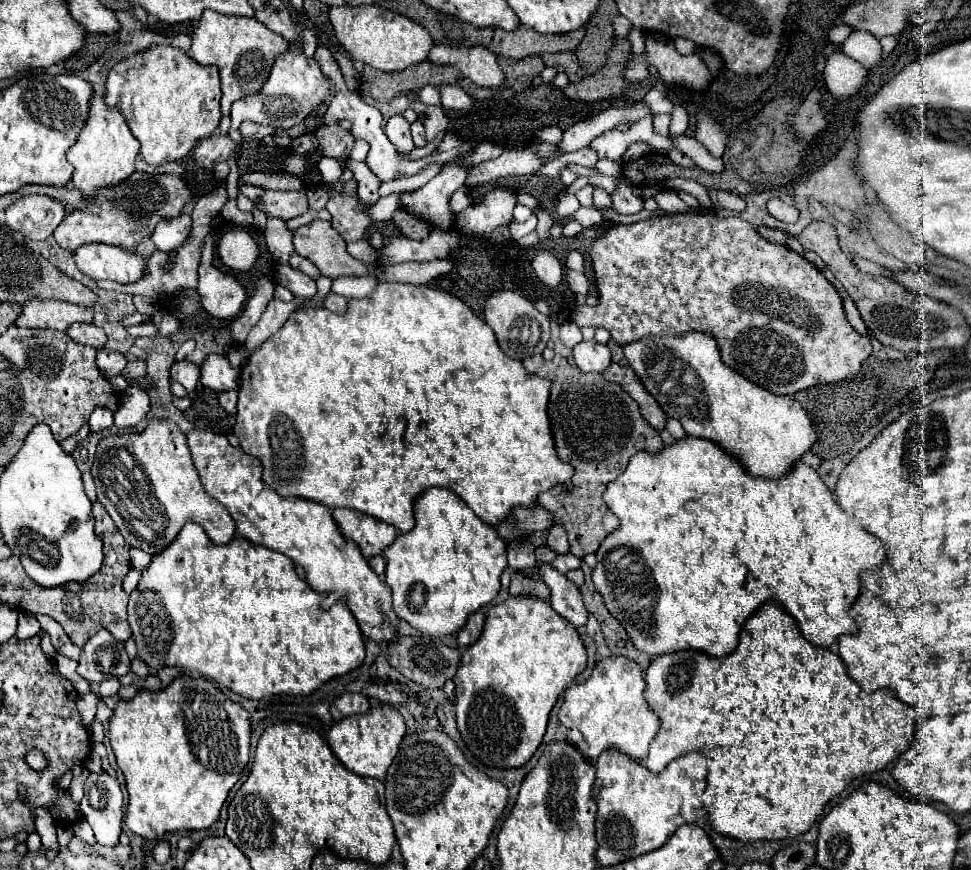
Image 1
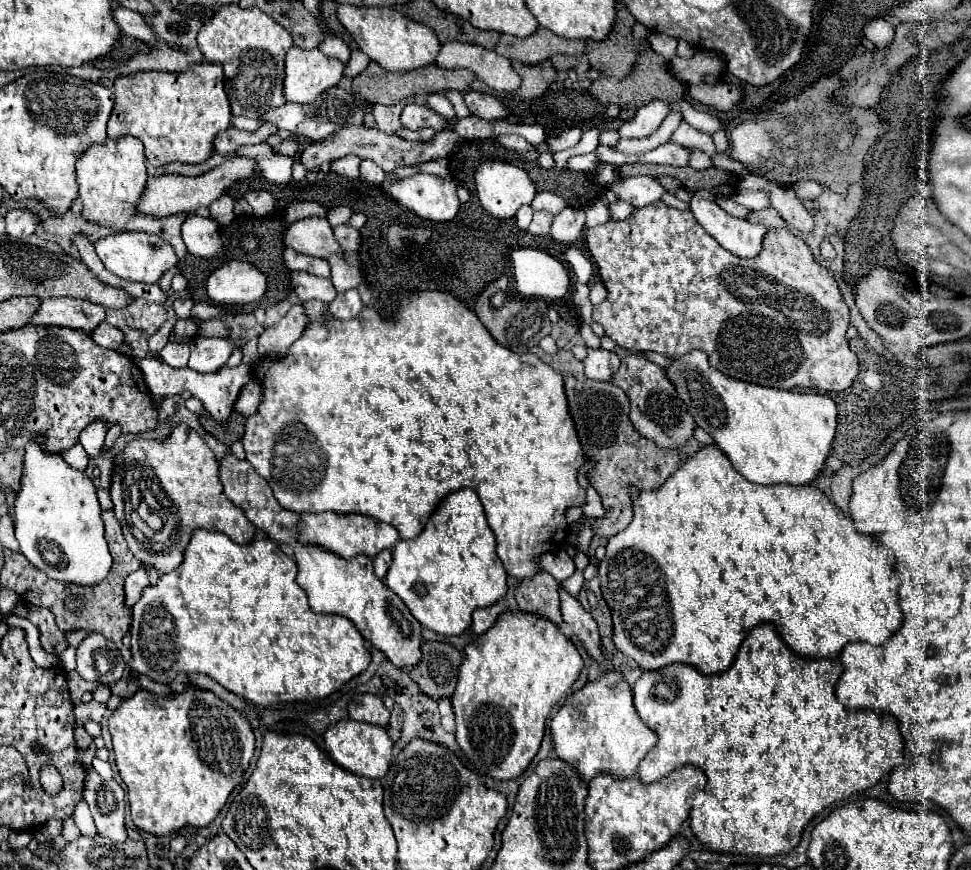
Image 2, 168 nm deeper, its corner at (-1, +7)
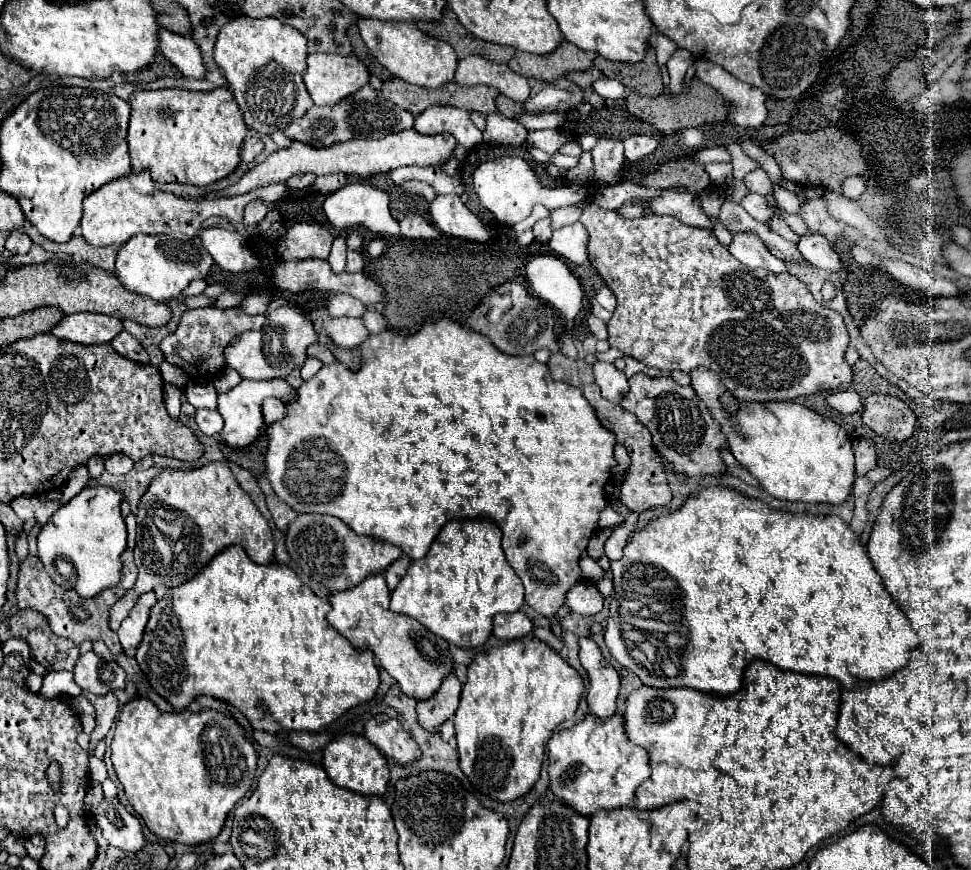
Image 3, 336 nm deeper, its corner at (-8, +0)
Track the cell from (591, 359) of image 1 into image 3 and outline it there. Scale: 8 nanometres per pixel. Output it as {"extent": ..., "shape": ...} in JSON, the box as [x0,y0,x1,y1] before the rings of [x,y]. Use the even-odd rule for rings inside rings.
{"extent":[594,361,628,403],"shape":[[[596,361],[594,363],[594,377],[596,377],[596,385],[602,389],[602,397],[606,397],[608,401],[618,403],[620,397],[624,397],[628,393],[626,375],[622,371],[618,371],[612,363]]]}

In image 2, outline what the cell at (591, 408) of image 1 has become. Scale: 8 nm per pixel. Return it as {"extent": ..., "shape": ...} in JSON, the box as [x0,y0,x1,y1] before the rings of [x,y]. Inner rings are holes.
{"extent":[533,348,679,538],"shape":[[[535,348],[533,354],[537,354],[545,364],[549,364],[565,378],[565,392],[579,440],[587,452],[587,458],[597,460],[597,466],[587,474],[587,478],[589,484],[601,494],[605,518],[595,520],[593,532],[597,536],[611,538],[631,522],[631,488],[659,488],[679,468],[679,454],[673,450],[661,450],[655,446],[655,442],[643,438],[629,420],[627,394],[611,382],[589,380],[583,374],[583,362],[579,362],[571,352],[559,350],[555,354],[547,354],[541,348]]]}

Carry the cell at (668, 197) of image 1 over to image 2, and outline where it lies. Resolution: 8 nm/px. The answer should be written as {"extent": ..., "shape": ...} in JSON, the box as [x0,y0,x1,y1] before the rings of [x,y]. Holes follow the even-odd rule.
{"extent":[691,196,765,258],"shape":[[[693,196],[691,202],[691,212],[699,220],[699,224],[731,254],[739,258],[755,258],[761,250],[763,236],[765,236],[765,226],[763,224],[753,224],[743,218],[735,218],[727,214],[721,206],[715,202],[709,202],[701,196]]]}

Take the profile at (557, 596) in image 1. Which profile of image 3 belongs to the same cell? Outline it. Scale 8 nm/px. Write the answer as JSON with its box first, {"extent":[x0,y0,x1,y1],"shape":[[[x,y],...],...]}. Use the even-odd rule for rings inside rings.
{"extent":[580,637,620,719],"shape":[[[580,637],[580,663],[590,677],[588,711],[600,719],[614,715],[620,677],[618,671],[610,667],[600,647],[590,637]]]}

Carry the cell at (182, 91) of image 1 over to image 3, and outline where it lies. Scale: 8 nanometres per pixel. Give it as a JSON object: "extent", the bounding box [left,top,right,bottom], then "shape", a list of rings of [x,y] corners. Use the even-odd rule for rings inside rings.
{"extent":[126,87,246,185],"shape":[[[218,87],[214,91],[186,91],[186,89],[136,91],[130,95],[130,107],[132,113],[126,139],[134,173],[138,173],[140,169],[150,169],[152,179],[158,183],[208,185],[232,173],[240,163],[240,145],[246,137],[246,123],[230,89]]]}

